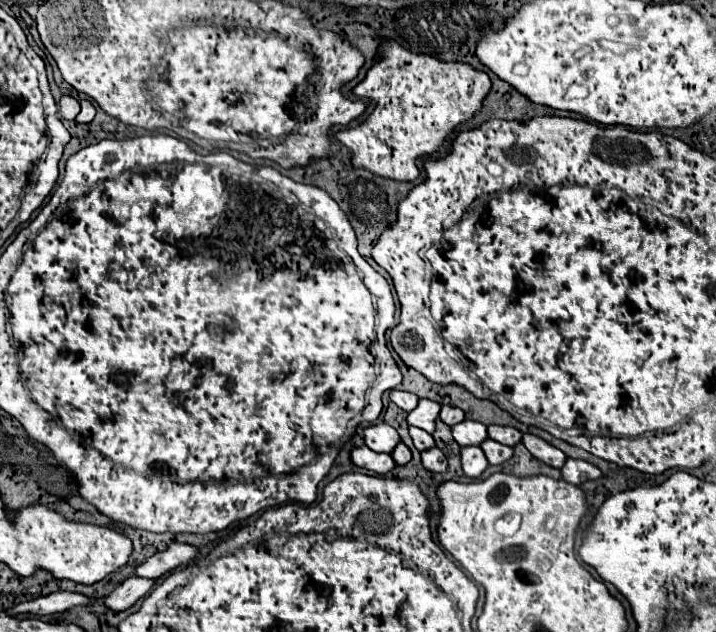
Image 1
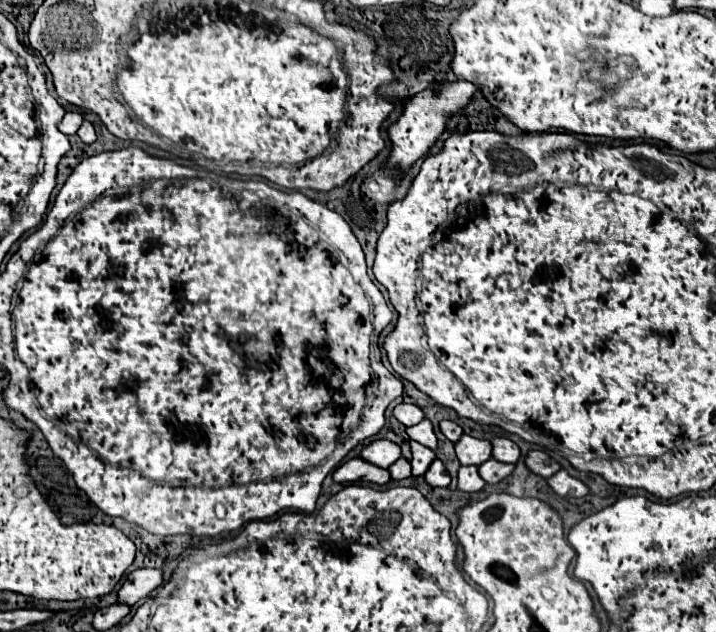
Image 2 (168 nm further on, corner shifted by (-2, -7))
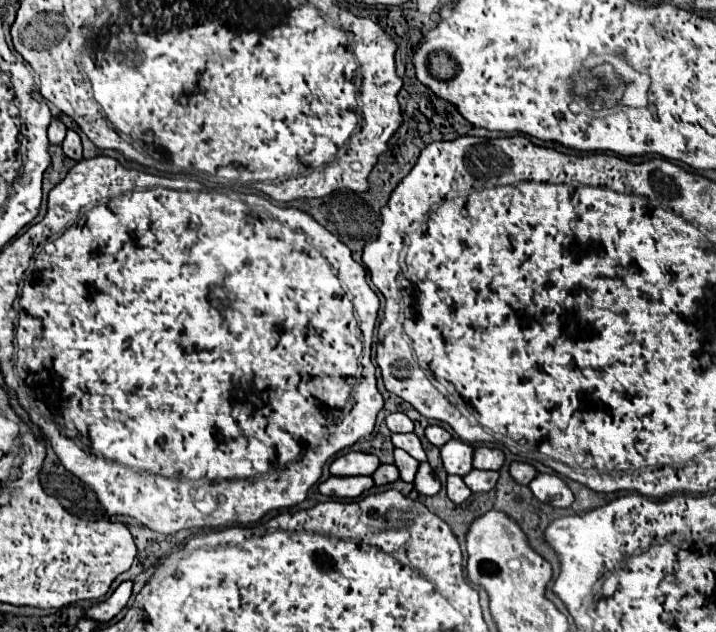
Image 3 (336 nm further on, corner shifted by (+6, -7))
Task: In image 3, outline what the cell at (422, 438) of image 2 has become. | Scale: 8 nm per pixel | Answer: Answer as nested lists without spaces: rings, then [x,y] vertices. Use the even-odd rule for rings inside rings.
[[[392,433],[392,443],[394,443],[394,447],[400,447],[408,455],[412,455],[416,461],[420,461],[420,463],[426,461],[426,453],[422,449],[422,443],[420,443],[420,439],[414,433],[406,433],[406,435]]]

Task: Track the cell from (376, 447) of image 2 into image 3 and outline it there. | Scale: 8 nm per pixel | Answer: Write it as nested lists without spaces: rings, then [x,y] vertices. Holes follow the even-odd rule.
[[[350,451],[340,455],[330,465],[330,475],[334,477],[354,477],[354,475],[372,475],[378,469],[378,459],[368,453]]]

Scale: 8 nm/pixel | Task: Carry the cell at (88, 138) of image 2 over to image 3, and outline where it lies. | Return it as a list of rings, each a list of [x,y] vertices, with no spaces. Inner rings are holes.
[[[76,131],[66,133],[66,139],[62,143],[62,151],[66,157],[70,157],[74,161],[82,161],[82,143],[80,143],[80,137]]]

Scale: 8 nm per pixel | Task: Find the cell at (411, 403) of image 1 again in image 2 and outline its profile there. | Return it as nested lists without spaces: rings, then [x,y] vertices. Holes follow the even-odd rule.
[[[400,403],[400,405],[394,407],[394,417],[396,417],[402,425],[410,427],[410,425],[420,423],[420,421],[424,419],[424,413],[422,413],[422,409],[420,409],[418,405],[412,405],[412,403]]]

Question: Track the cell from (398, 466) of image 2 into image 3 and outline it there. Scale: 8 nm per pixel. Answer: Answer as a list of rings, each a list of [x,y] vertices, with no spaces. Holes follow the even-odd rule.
[[[380,465],[380,467],[374,471],[374,475],[372,475],[372,479],[374,479],[376,485],[394,483],[398,477],[400,477],[400,473],[398,473],[398,469],[396,469],[394,465]]]

